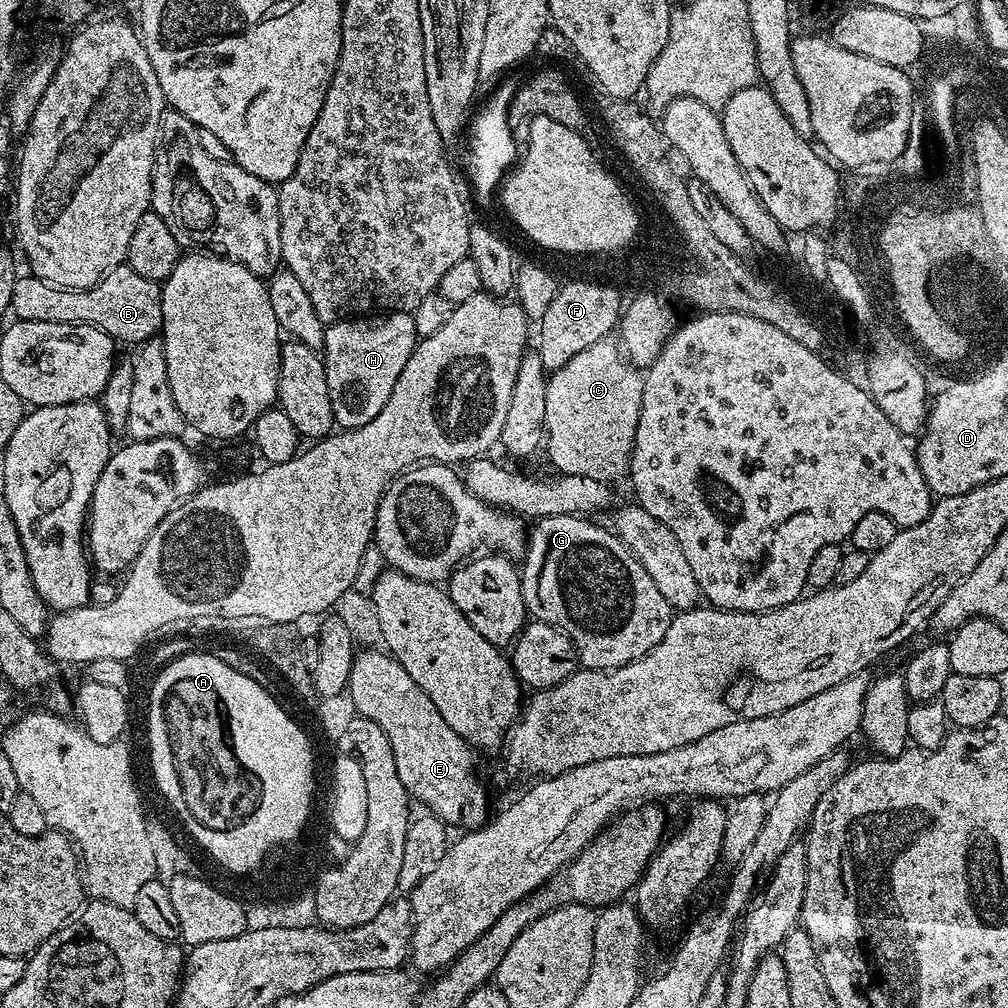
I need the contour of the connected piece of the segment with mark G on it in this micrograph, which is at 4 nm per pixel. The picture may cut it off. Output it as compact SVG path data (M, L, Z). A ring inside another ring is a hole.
M583 515L542 516L531 525L526 536L526 551L522 557L520 573L520 593L524 599L527 615L533 620L541 620L555 628L563 628L574 642L576 659L585 669L597 672L611 672L638 658L642 658L666 634L674 610L662 598L654 578L646 574L642 562L616 533L607 527L599 528L591 524L591 519Z

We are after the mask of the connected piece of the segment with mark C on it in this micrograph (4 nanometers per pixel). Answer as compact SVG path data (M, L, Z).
M605 338L594 342L594 346L586 346L586 350L582 350L582 354L574 354L574 358L570 358L570 362L566 362L566 366L562 366L557 372L549 375L548 389L546 390L546 422L544 423L546 452L548 448L548 460L556 467L555 471L565 476L585 476L586 478L598 478L605 482L613 482L612 480L618 479L623 472L625 475L632 463L632 447L636 437L638 418L642 410L644 377L641 369L636 366L630 366L625 353L615 343L612 345L610 341L611 339Z

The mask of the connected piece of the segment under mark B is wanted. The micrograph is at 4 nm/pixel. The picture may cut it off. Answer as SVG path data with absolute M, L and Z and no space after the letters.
M126 262L120 264L110 274L106 274L93 288L56 288L45 280L31 274L24 274L17 279L14 286L14 298L11 311L16 320L37 320L38 322L66 322L67 324L89 324L106 334L110 334L117 342L125 340L128 344L140 346L145 341L155 337L164 327L162 318L161 285L150 278L142 278L142 274L135 272Z

